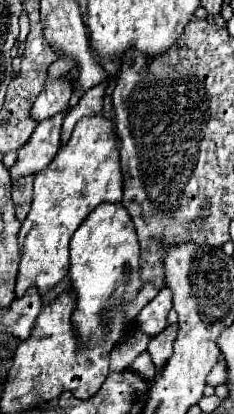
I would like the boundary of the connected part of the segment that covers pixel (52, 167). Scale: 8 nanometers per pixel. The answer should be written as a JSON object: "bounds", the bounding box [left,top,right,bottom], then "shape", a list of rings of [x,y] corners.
{"bounds":[16,115,122,297],"shape":[[[102,115],[82,117],[72,137],[52,163],[36,173],[32,209],[22,223],[20,243],[20,271],[16,279],[16,297],[22,297],[26,289],[36,285],[44,295],[50,291],[70,269],[70,237],[82,225],[82,221],[100,203],[122,201],[122,171],[118,157],[118,135],[112,119]]]}

